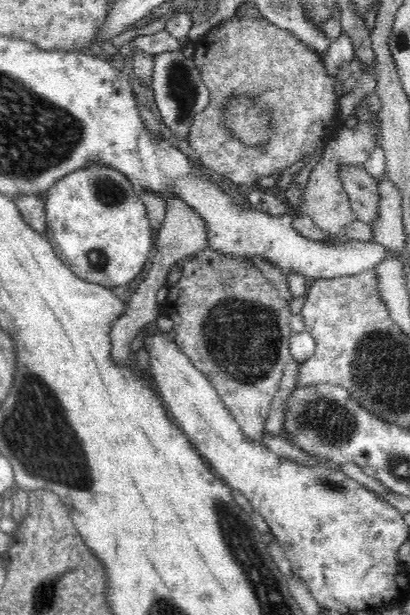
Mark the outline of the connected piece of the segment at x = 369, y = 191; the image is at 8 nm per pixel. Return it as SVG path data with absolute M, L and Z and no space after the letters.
M344 165L339 171L343 187L353 207L353 218L366 225L373 225L377 220L377 208L381 202L378 183L365 171L364 166Z

